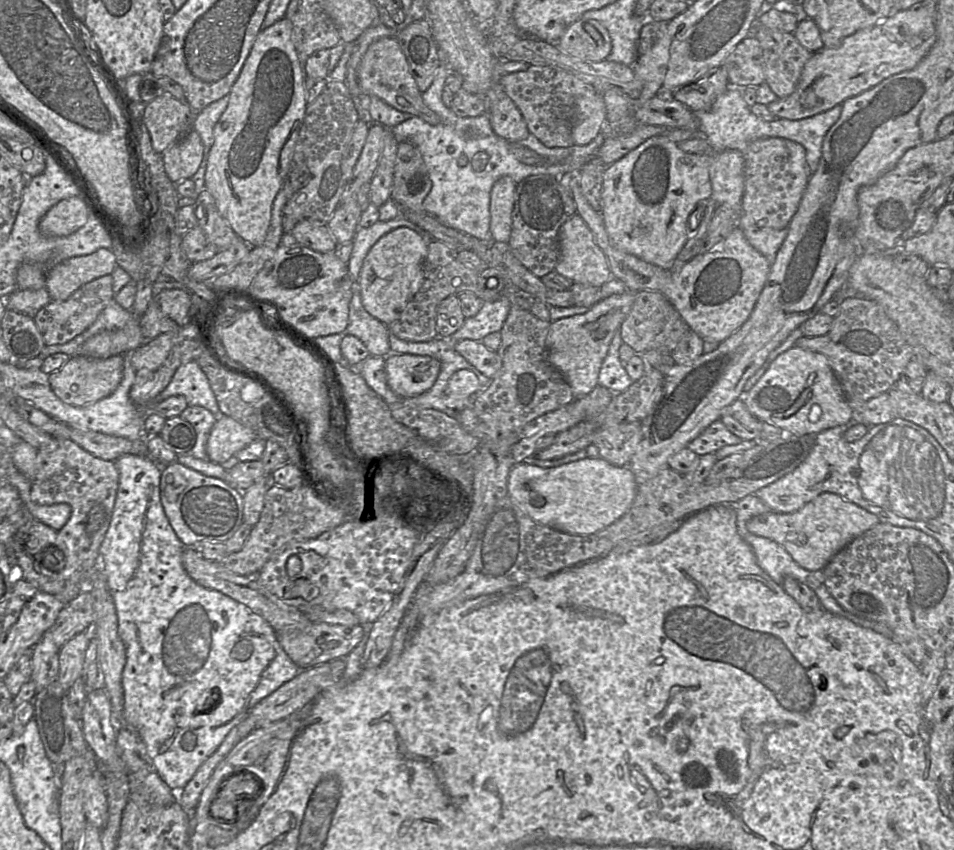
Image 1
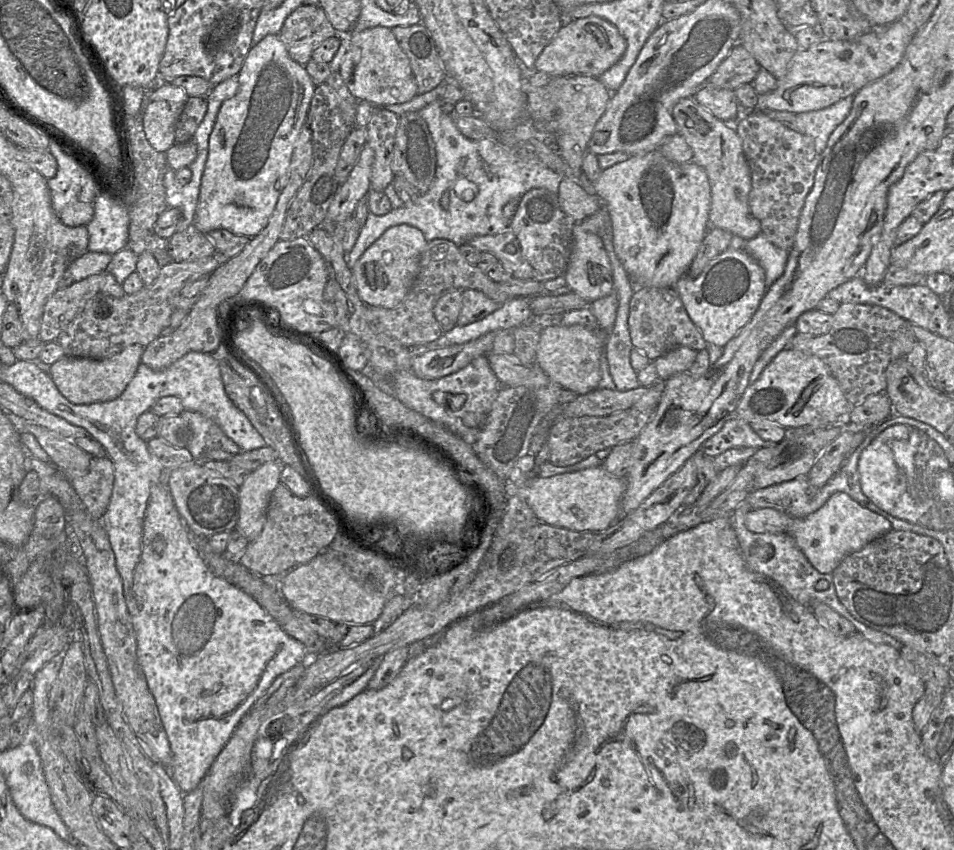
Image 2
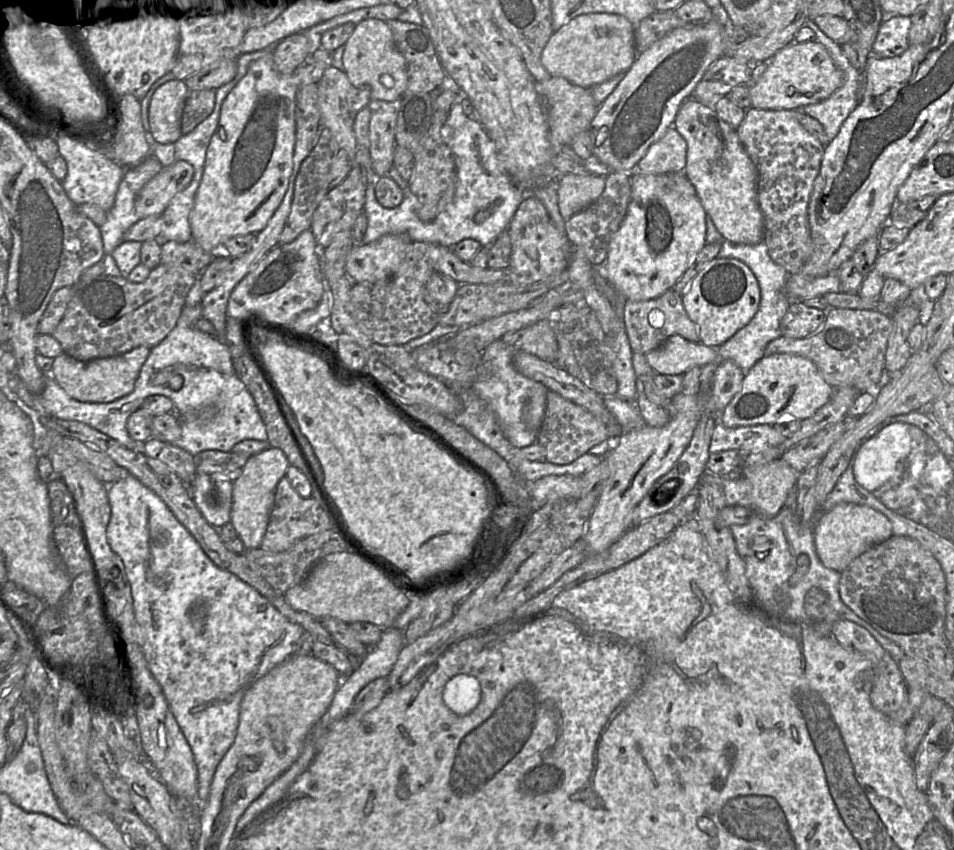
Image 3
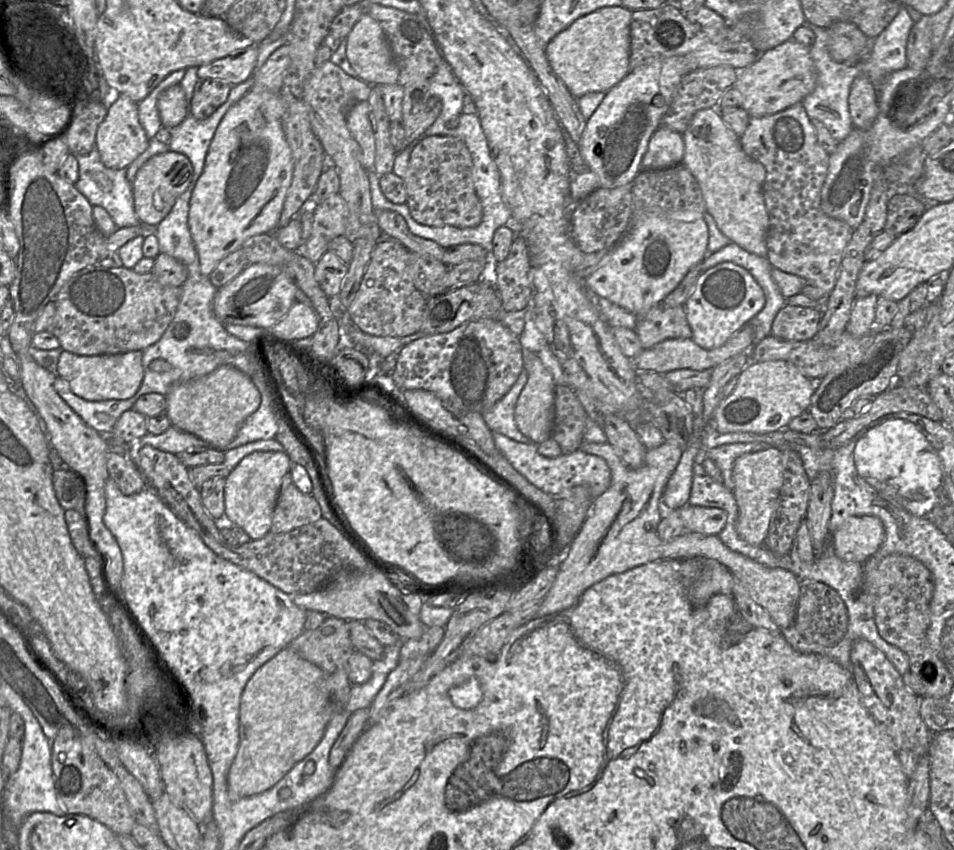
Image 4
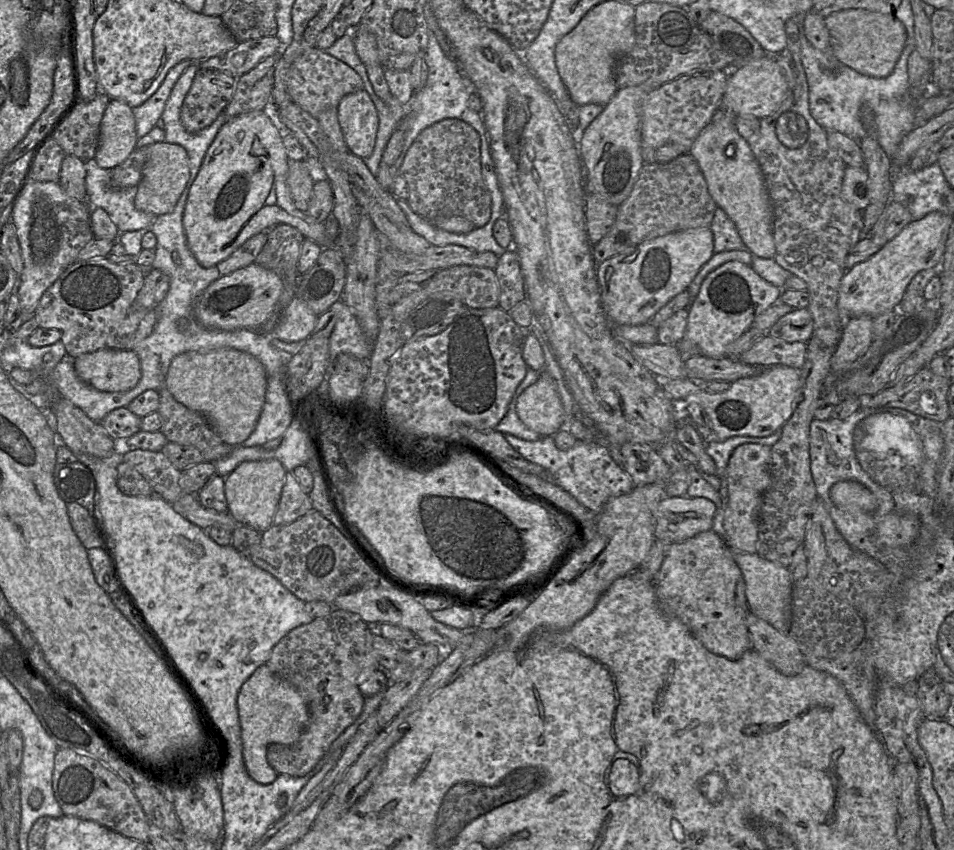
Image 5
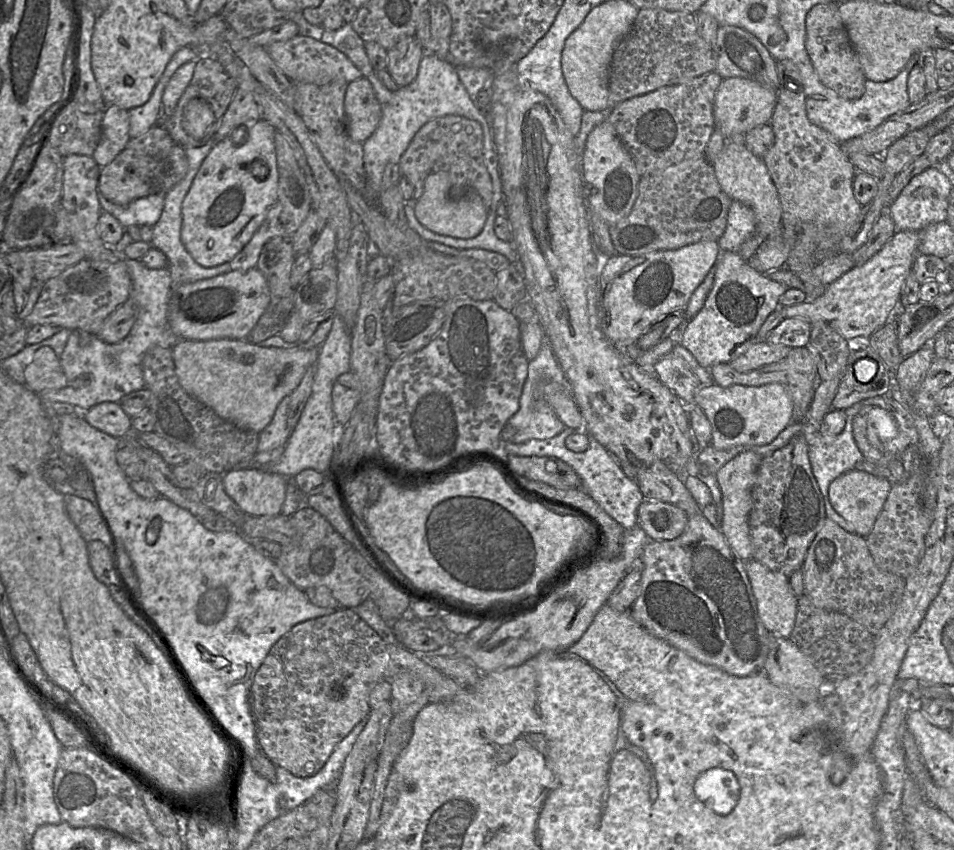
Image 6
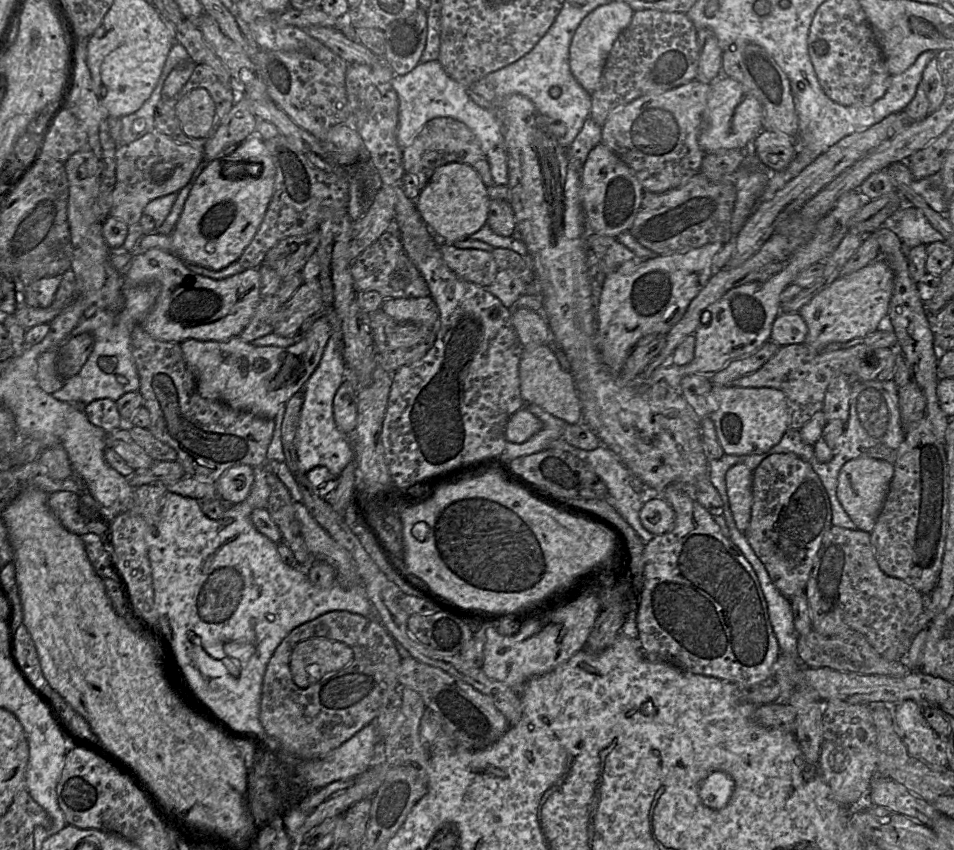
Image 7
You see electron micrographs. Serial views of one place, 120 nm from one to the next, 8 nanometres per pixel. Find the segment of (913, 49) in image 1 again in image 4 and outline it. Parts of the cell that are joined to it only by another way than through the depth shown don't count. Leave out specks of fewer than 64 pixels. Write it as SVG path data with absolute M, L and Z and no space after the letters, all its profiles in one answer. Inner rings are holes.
M795 40L787 41L771 50L761 52L755 62L738 72L732 87L740 92L741 107L751 117L769 116L783 111L802 102L814 90L817 73L810 47Z

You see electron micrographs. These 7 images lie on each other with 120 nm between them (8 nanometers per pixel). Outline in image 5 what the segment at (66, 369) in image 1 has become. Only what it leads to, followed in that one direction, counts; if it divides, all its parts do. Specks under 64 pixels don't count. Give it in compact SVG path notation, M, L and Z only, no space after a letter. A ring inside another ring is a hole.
M104 348L74 358L80 379L97 390L125 392L134 388L141 378L141 365L133 350Z

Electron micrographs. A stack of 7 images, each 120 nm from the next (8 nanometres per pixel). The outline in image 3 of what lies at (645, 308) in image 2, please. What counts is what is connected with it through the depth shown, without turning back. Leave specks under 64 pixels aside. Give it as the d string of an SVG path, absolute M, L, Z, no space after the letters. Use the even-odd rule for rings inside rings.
M673 289L654 299L624 300L623 321L631 349L643 355L660 347L672 335L700 342L697 326L689 319L681 295Z

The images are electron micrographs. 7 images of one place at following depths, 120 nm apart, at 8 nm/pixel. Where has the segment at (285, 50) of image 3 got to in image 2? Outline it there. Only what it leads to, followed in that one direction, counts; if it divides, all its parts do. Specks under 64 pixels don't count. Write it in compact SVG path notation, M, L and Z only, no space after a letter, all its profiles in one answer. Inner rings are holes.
M302 5L285 20L279 33L290 58L300 65L312 59L313 51L326 39L338 35L319 5Z

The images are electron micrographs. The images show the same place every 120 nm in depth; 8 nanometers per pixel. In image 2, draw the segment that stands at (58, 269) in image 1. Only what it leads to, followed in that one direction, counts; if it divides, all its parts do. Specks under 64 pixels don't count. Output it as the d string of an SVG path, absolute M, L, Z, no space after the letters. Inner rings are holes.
M87 251L67 267L62 278L62 286L70 286L91 275L107 271L112 256L108 253Z

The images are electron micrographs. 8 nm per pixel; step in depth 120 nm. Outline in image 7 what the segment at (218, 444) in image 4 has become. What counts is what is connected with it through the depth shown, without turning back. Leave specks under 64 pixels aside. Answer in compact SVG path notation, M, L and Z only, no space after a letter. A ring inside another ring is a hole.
M330 323L314 324L304 338L284 348L257 347L239 337L226 341L188 339L180 347L203 398L220 400L234 409L274 419L280 406L303 389L319 364L331 333Z

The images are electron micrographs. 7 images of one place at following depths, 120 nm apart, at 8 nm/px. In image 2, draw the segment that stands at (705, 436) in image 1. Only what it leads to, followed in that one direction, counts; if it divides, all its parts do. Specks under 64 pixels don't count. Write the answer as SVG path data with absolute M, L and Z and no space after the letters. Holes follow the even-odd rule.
M732 416L703 443L700 451L705 456L714 458L731 448L752 447L759 449L768 444L772 443L763 440L748 422Z

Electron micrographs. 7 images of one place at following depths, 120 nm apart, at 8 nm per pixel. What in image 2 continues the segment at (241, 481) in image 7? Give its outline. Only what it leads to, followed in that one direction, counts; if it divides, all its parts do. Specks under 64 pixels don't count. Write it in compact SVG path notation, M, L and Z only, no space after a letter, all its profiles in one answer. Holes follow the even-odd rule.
M279 461L267 462L250 472L239 486L239 517L235 529L249 543L263 530L270 497L280 483L282 466Z

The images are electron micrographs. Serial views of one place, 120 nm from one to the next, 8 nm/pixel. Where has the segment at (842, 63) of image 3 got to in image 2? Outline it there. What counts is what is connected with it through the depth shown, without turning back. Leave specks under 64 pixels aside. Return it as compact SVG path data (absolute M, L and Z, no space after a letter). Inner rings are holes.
M851 95L824 109L796 114L796 132L810 136L816 152L821 155L832 132L849 114L853 100Z

